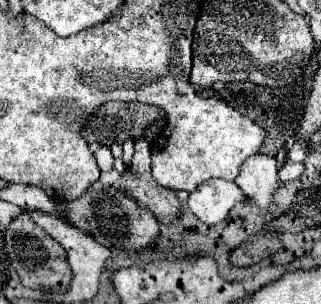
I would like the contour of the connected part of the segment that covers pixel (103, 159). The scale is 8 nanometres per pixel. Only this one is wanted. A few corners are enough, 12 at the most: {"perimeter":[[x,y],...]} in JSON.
{"perimeter":[[99,147],[95,159],[101,171],[113,169],[113,153],[109,147]]}

